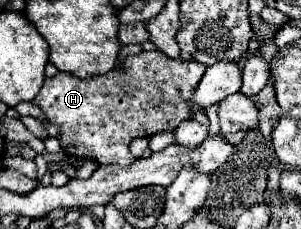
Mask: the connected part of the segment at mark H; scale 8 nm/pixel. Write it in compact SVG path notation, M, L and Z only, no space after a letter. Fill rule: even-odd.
M143 51L129 55L123 63L125 71L111 69L107 75L75 79L69 73L47 77L39 95L33 99L51 123L61 127L61 147L65 153L97 161L99 165L127 167L135 161L129 143L139 137L173 131L181 121L193 119L203 107L191 101L205 65L197 61L169 59L159 51Z

